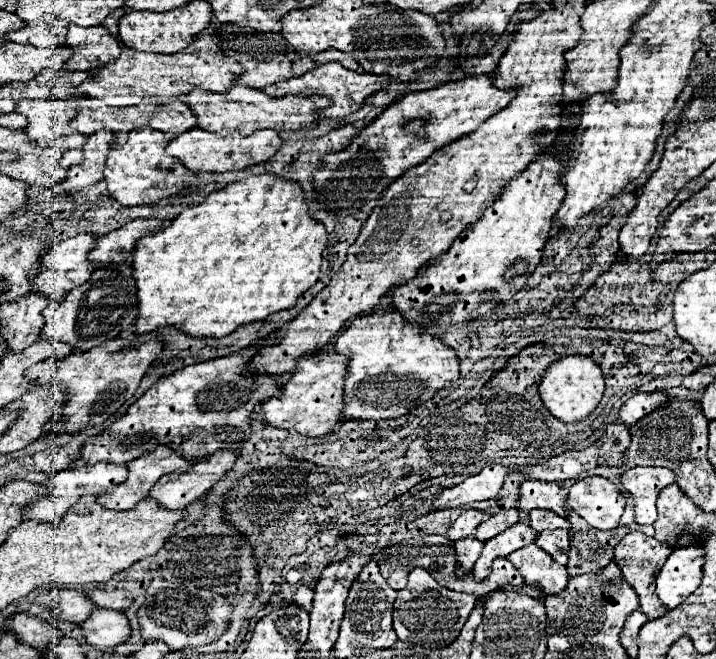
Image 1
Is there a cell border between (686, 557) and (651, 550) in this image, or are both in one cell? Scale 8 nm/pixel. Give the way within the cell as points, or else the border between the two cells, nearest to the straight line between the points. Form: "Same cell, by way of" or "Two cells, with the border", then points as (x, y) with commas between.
Two cells, with the border (667, 611), (667, 608), (656, 592), (655, 581), (662, 566), (672, 555), (673, 549)

